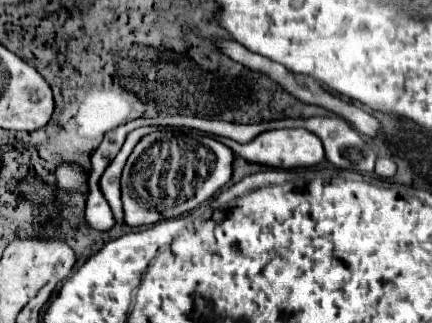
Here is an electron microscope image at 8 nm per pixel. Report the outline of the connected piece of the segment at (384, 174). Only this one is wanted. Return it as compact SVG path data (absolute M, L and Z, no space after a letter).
M379 158L377 160L377 168L375 168L375 174L381 176L381 178L393 178L397 172L397 166L393 160L389 158Z

